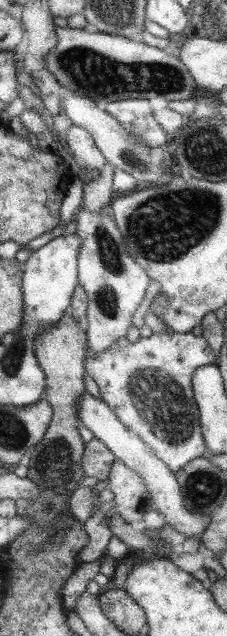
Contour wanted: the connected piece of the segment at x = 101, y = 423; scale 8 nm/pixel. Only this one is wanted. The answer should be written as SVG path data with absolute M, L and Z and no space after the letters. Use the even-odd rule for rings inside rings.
M89 394L82 395L79 403L79 425L86 427L91 435L99 439L126 467L134 470L144 480L151 495L151 509L162 513L166 521L174 521L170 525L185 536L199 537L203 533L202 516L200 513L188 511L182 507L180 488L175 474L160 461L141 439L124 427L114 413L101 400L94 399Z

